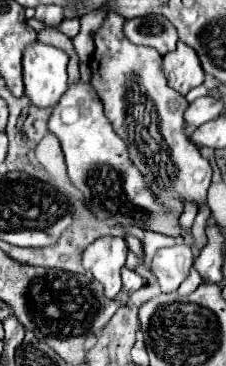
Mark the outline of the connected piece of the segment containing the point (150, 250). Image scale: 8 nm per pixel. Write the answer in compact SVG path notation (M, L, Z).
M145 231L145 235L143 235L145 263L151 265L151 259L153 259L155 251L161 249L161 247L171 247L171 245L175 245L173 237L167 237L167 235L161 235L161 233L155 233L155 231Z

